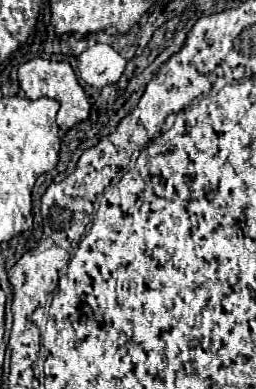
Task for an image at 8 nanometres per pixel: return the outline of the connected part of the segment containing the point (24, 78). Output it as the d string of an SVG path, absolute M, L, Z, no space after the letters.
M33 58L25 64L19 66L19 84L25 92L25 96L29 100L37 100L37 98L55 98L61 108L57 112L57 126L67 132L69 128L73 128L75 124L79 124L81 120L85 120L89 116L89 98L85 96L83 88L79 86L79 80L73 72L73 68L69 66L69 62L51 62L45 58Z

